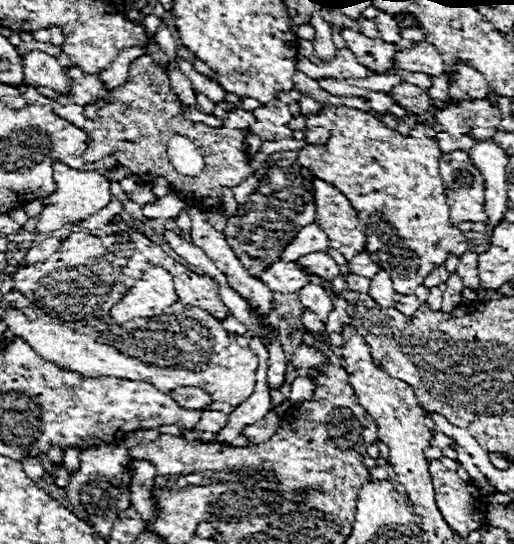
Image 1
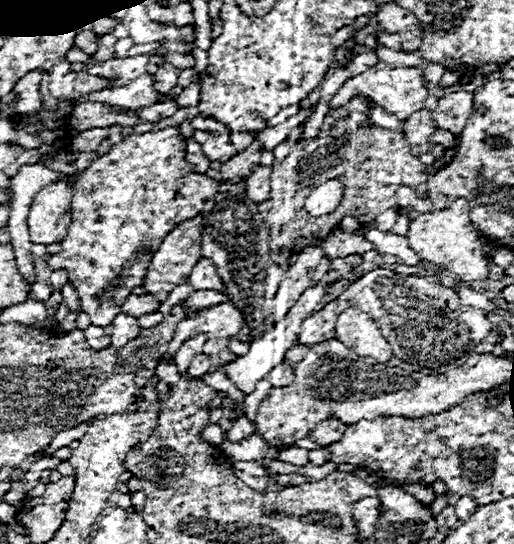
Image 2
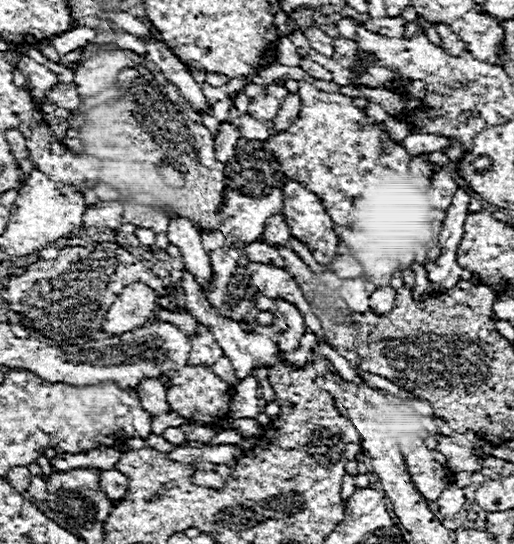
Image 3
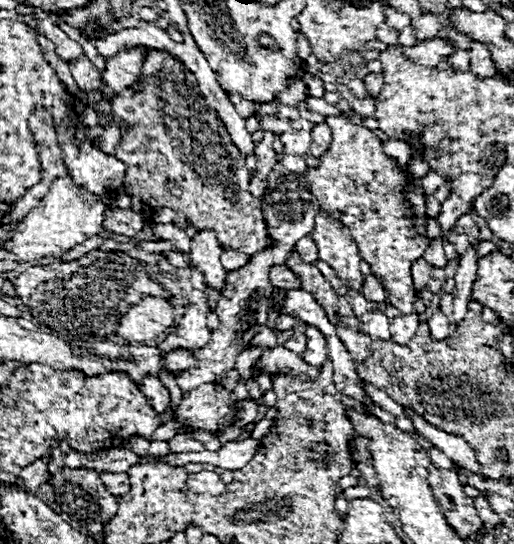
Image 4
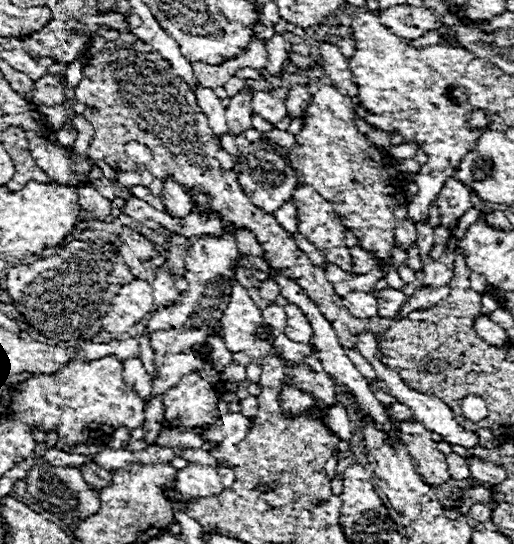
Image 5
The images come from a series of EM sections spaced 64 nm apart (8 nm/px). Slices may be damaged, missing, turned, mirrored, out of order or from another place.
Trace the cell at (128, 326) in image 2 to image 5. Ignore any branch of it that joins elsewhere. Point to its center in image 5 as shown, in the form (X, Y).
(363, 305)

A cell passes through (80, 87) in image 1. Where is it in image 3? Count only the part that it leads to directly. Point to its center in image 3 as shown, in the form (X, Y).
(67, 96)

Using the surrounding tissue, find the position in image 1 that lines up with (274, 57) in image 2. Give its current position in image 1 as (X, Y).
(225, 17)

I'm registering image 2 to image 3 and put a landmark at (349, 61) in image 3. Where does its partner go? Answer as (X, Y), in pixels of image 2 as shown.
(133, 100)

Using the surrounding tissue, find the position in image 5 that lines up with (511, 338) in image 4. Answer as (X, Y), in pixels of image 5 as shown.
(497, 304)

